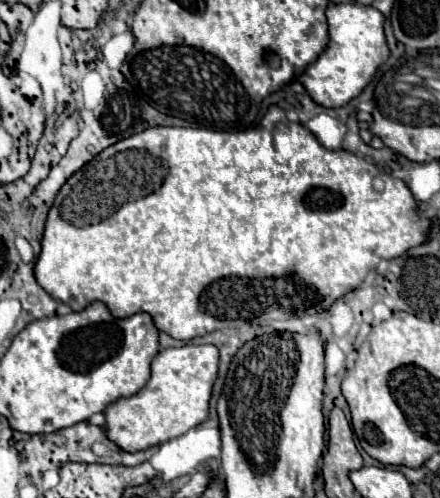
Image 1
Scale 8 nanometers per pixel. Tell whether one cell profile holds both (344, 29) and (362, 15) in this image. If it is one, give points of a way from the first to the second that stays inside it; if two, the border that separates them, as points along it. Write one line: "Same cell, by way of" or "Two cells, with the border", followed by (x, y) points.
Same cell, by way of (352, 22)

